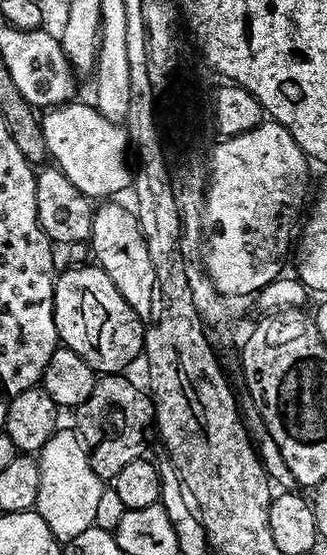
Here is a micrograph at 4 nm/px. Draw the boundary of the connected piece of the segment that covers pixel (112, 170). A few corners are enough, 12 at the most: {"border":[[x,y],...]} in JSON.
{"border":[[80,100],[46,109],[48,157],[86,198],[130,189],[131,135]]}

